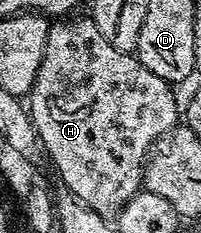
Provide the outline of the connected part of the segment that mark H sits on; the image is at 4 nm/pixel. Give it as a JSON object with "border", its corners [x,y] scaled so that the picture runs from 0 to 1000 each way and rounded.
{"border":[[[294,73],[234,120],[234,172],[224,176],[224,245],[204,245],[204,296],[184,296],[174,361],[154,369],[144,412],[144,489],[154,528],[174,541],[174,562],[194,575],[194,609],[209,644],[234,644],[234,665],[254,678],[254,700],[274,712],[274,734],[294,747],[294,768],[318,785],[328,815],[358,837],[378,837],[428,888],[483,910],[517,931],[587,927],[612,888],[647,863],[687,820],[716,798],[711,751],[716,712],[741,682],[741,652],[806,601],[866,562],[900,511],[900,459],[871,446],[871,408],[856,361],[831,356],[781,313],[741,313],[721,279],[667,232],[562,210],[522,159],[502,159],[502,124],[443,73],[373,82],[378,73]]]}

